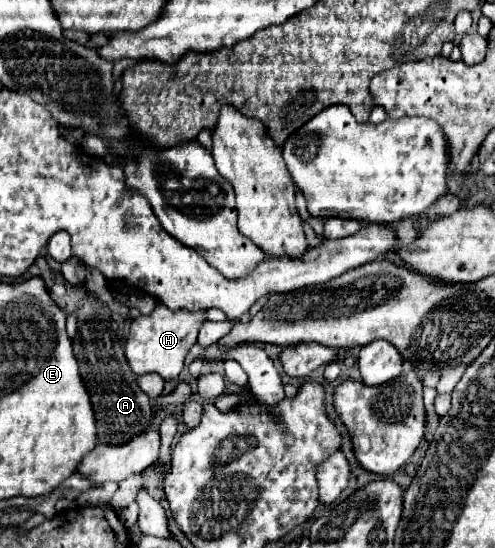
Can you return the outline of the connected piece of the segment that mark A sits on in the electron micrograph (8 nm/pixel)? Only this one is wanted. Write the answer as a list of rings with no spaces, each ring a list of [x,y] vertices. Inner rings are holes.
[[[78,316],[78,332],[74,336],[74,354],[80,362],[80,374],[90,390],[98,416],[98,440],[102,444],[122,444],[134,434],[146,430],[152,422],[150,398],[140,390],[132,374],[120,340],[112,328],[112,316]]]

